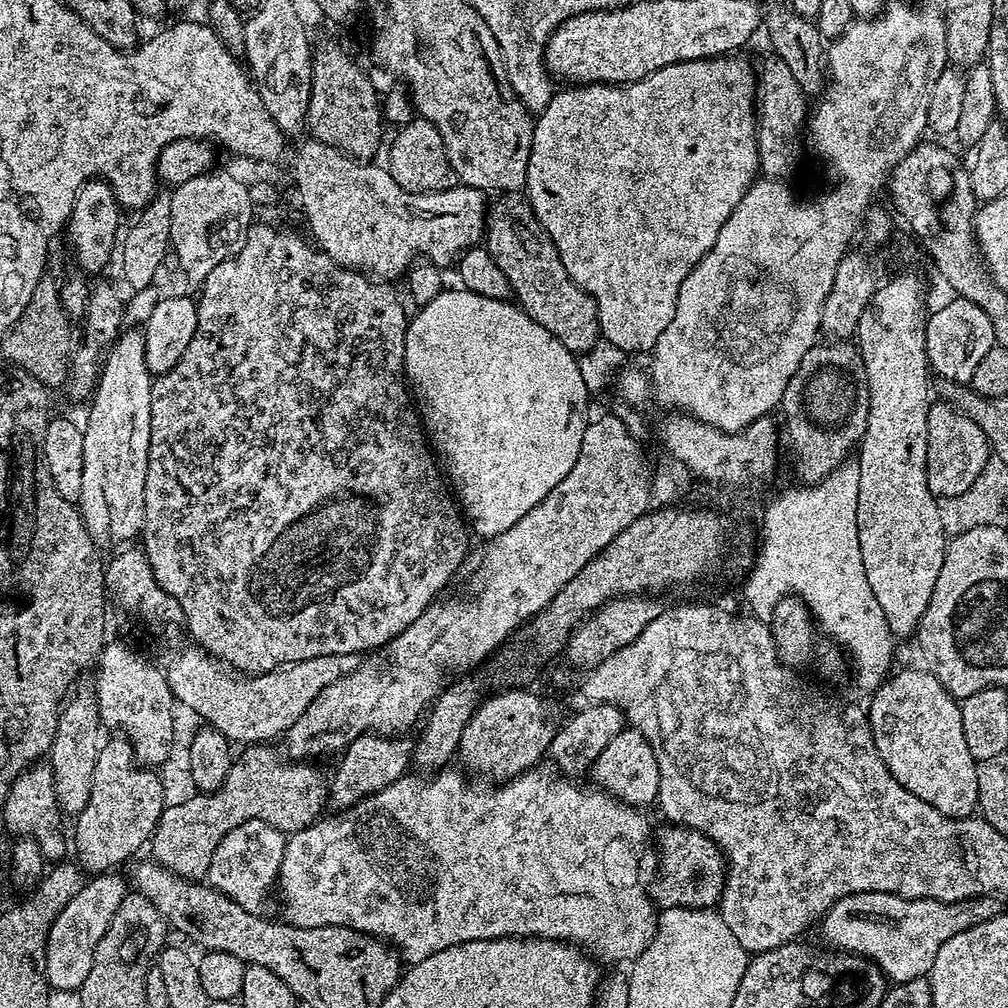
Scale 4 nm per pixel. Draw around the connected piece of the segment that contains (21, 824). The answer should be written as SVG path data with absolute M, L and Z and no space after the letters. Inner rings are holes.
M47 762L31 764L25 772L20 772L14 779L6 794L6 802L2 806L4 824L17 837L33 840L45 861L60 862L65 859L64 851L69 851L70 844L64 841L60 833L60 803L54 794L54 774L52 765Z

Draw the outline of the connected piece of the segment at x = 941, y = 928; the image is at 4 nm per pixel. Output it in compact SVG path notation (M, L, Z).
M863 892L834 902L820 921L818 931L824 935L829 949L855 954L875 964L892 984L901 984L931 973L942 942L950 942L954 934L962 934L962 930L970 930L970 926L978 926L1001 911L1001 901L994 896L947 904L937 900L907 900L885 892Z

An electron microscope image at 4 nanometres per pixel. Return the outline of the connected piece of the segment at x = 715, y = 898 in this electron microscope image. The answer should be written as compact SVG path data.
M664 826L660 832L660 873L650 884L650 895L660 908L715 909L724 893L726 861L720 847L693 828Z

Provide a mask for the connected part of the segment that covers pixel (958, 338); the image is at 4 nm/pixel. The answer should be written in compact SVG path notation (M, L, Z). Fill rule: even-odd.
M952 298L936 313L929 315L924 321L926 330L926 354L931 371L939 379L953 380L955 384L971 385L974 370L982 357L997 347L994 338L994 326L990 326L990 318L986 318L986 310L974 306L974 302Z

